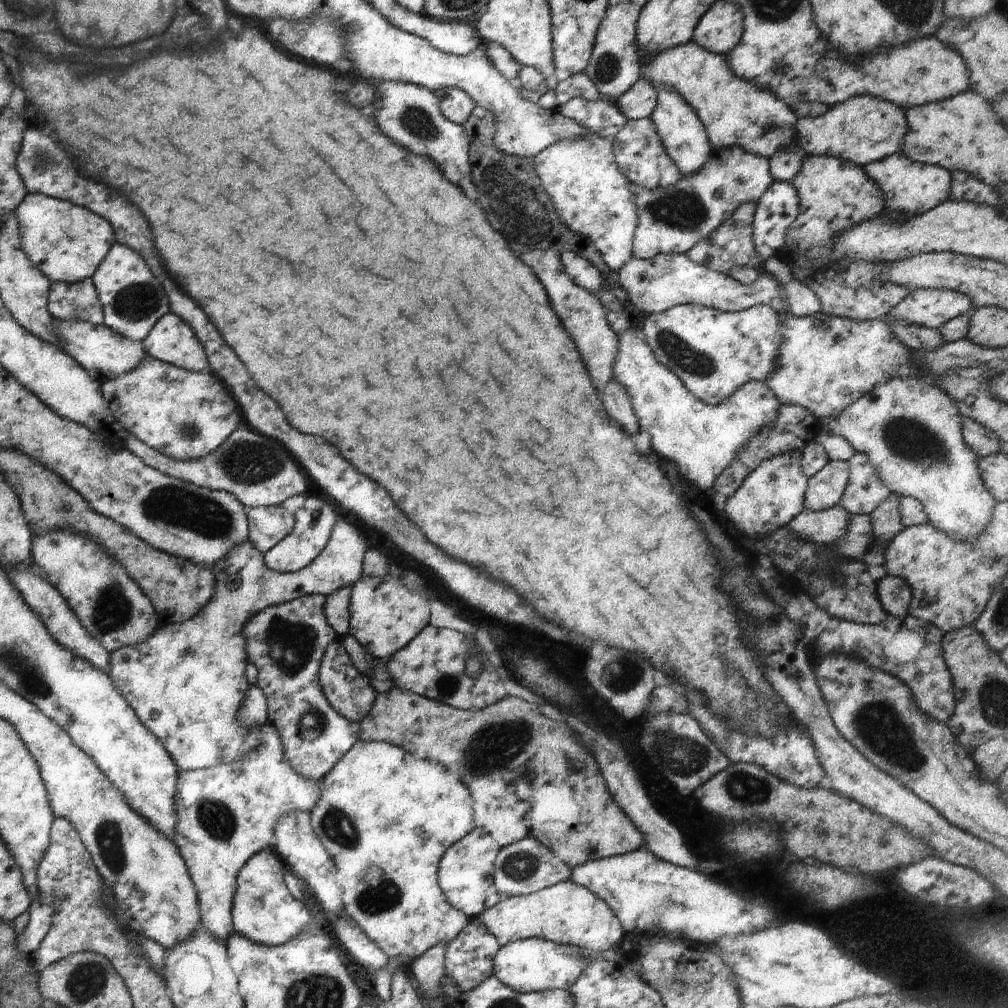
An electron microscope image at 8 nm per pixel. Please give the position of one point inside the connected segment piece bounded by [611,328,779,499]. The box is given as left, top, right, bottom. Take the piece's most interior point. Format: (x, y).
(700, 440)

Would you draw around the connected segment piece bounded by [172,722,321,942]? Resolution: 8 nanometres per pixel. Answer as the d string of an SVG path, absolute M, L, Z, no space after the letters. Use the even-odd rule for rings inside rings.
M264 723L259 726L259 744L255 750L251 750L247 756L243 756L241 760L235 760L234 762L229 762L228 764L219 764L218 766L213 766L210 768L201 768L195 770L178 770L177 771L177 782L175 782L175 832L173 832L173 842L172 844L177 848L181 859L183 860L184 866L186 867L187 873L189 874L189 879L193 882L195 893L197 896L197 905L199 906L199 917L200 924L217 940L223 940L227 936L231 936L233 932L232 921L231 921L231 906L233 900L233 894L235 894L235 878L237 878L237 872L243 864L257 852L261 850L273 849L274 837L273 832L275 832L275 824L277 820L287 814L287 812L295 812L295 810L301 810L301 812L309 812L313 808L315 802L319 800L319 794L321 794L320 780L307 780L299 774L295 774L295 770L291 770L291 766L285 762L283 759L283 746L281 746L281 740L279 740L279 734L275 730L275 726L270 723Z

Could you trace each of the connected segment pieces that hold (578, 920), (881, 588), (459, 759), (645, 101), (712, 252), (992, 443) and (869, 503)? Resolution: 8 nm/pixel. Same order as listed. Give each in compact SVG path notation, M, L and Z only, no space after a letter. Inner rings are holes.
M567 880L526 896L502 898L495 906L481 910L471 922L481 924L499 946L525 938L543 938L553 943L567 944L603 952L616 948L624 936L609 906L597 896Z
M887 574L876 582L876 598L887 615L904 618L911 599L911 592L903 578Z
M393 688L389 690L389 692L376 694L375 702L371 706L371 710L367 712L367 716L363 716L362 721L354 724L354 730L357 741L378 741L397 746L401 748L401 750L405 750L405 752L417 756L417 758L429 760L431 764L437 764L437 766L449 770L451 774L455 774L455 776L461 780L461 784L467 788L467 792L471 794L471 800L473 800L473 827L483 828L483 831L489 834L489 837L500 848L525 838L533 838L536 842L543 844L543 847L547 848L552 854L555 854L567 868L573 869L577 868L577 866L581 866L581 864L585 864L587 860L619 856L639 850L639 848L643 848L644 846L641 832L635 828L633 822L629 820L629 816L625 816L625 814L615 806L615 802L611 800L611 796L609 796L605 784L603 784L603 778L601 778L601 774L599 774L599 770L597 770L597 764L595 764L595 760L591 758L591 754L587 754L577 742L573 742L571 738L567 738L567 736L571 736L571 732L569 732L569 728L567 728L563 722L555 722L555 720L549 720L549 718L541 716L535 704L529 704L529 702L525 702L525 700L521 700L521 698L506 697L480 710L458 710L451 706L446 706L445 704L424 698L423 696L418 696L417 694L406 692L399 688ZM507 772L511 772L511 774L515 774L515 776L509 778L509 780L505 780L505 774L507 774Z
M640 75L633 86L613 102L626 119L645 119L655 109L656 88Z
M753 202L739 204L727 220L723 220L703 240L699 240L699 242L693 244L691 249L684 253L684 256L687 260L691 260L693 264L703 265L711 271L721 272L721 274L725 275L727 275L729 270L739 268L739 266L747 266L747 268L760 270L762 262L759 260L759 256L755 254L751 240L754 210L755 203Z
M961 418L961 436L965 445L977 456L984 458L999 451L997 436L971 418Z
M859 452L847 460L847 486L839 506L849 515L869 515L890 494L885 484L879 480L871 462L872 459Z

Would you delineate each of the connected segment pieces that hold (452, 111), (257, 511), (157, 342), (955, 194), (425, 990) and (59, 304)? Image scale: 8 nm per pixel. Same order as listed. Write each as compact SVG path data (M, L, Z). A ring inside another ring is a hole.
M437 88L433 94L441 115L457 125L463 125L475 106L473 100L459 88Z
M280 505L244 507L248 542L263 555L291 532L293 516Z
M175 314L159 318L141 341L146 355L167 365L192 372L206 372L207 358L191 328Z
M954 171L950 173L949 199L960 202L973 202L986 206L999 206L1002 204L995 189L975 180L965 172Z
M444 944L431 946L429 950L417 956L412 963L409 964L408 970L415 985L422 992L422 997L435 998L440 995L440 986L445 978L443 960L444 960Z
M90 278L72 284L51 283L47 311L57 320L79 320L93 325L103 322L101 304Z

